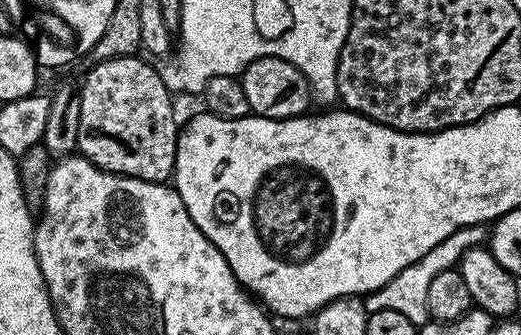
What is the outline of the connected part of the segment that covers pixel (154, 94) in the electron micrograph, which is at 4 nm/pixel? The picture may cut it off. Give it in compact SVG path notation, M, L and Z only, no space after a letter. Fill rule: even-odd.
M135 56L96 62L92 66L93 70L81 82L78 152L92 165L98 165L104 173L165 183L172 178L175 167L179 121L177 125L173 118L174 98L163 83L160 72L156 68L152 69L148 60L141 60L140 56Z

